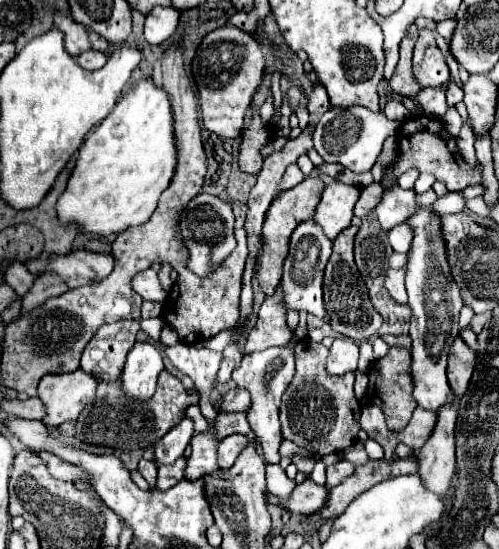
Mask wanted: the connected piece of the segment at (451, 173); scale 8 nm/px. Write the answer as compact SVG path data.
M411 117L401 123L401 129L397 133L397 161L393 163L393 169L389 169L391 179L383 179L381 187L391 189L393 183L403 175L405 171L417 169L419 173L431 173L437 181L443 181L449 191L463 191L465 187L481 185L483 183L483 165L471 165L465 161L465 157L457 149L457 139L451 137L451 133L443 127L441 121L431 117Z

